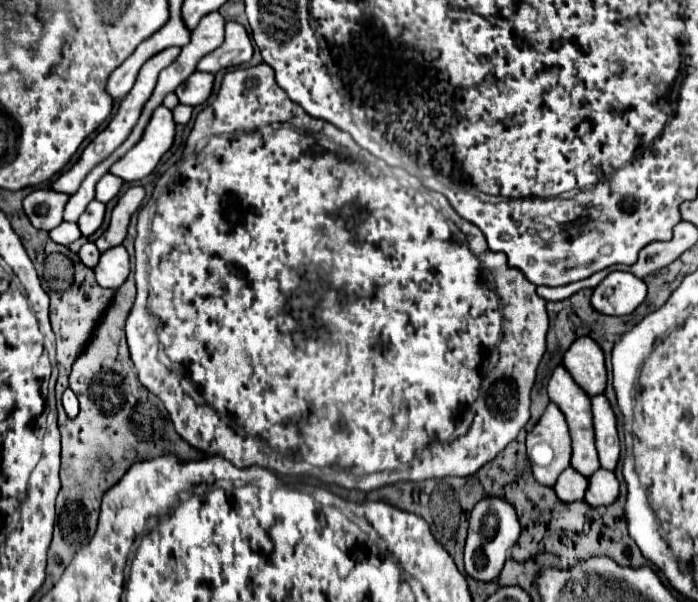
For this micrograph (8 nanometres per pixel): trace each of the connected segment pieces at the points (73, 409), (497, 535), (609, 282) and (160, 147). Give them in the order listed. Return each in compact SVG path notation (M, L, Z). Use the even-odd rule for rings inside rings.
M70 388L64 390L64 394L62 394L62 406L70 418L78 416L78 398L72 394Z
M488 496L474 506L468 522L470 522L470 528L468 528L466 548L464 548L466 572L474 580L494 582L494 580L498 580L498 576L502 572L502 566L506 562L506 554L508 554L510 546L514 546L514 542L518 540L518 534L520 534L518 516L514 514L514 508L508 502L504 502L502 498Z
M630 272L608 274L592 292L590 306L606 316L629 315L646 298L646 284Z
M158 106L144 128L140 142L134 146L134 150L126 152L118 162L110 166L110 174L116 174L124 182L148 176L158 164L158 160L172 146L174 128L176 124L172 120L172 112L166 106Z

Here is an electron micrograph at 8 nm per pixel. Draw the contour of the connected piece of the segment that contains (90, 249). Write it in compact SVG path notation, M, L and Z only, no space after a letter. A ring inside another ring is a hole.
M86 242L86 244L80 248L78 258L80 258L88 268L94 268L94 264L96 264L98 258L100 258L100 252L98 252L98 248L96 248L92 242Z

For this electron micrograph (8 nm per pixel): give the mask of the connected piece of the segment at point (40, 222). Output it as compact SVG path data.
M48 188L34 190L22 200L22 208L34 228L50 232L62 222L62 206L66 206L66 198L70 196L52 192Z

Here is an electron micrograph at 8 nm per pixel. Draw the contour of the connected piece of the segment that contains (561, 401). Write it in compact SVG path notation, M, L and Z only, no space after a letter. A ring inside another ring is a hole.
M556 366L552 370L552 376L548 380L548 398L550 398L550 402L554 402L562 410L566 424L568 424L568 432L572 438L570 466L588 478L594 470L600 468L598 466L598 454L594 450L594 430L590 424L590 398L586 394L582 394L582 390L578 390L578 384L572 382L570 374L566 374L566 370L562 366Z

